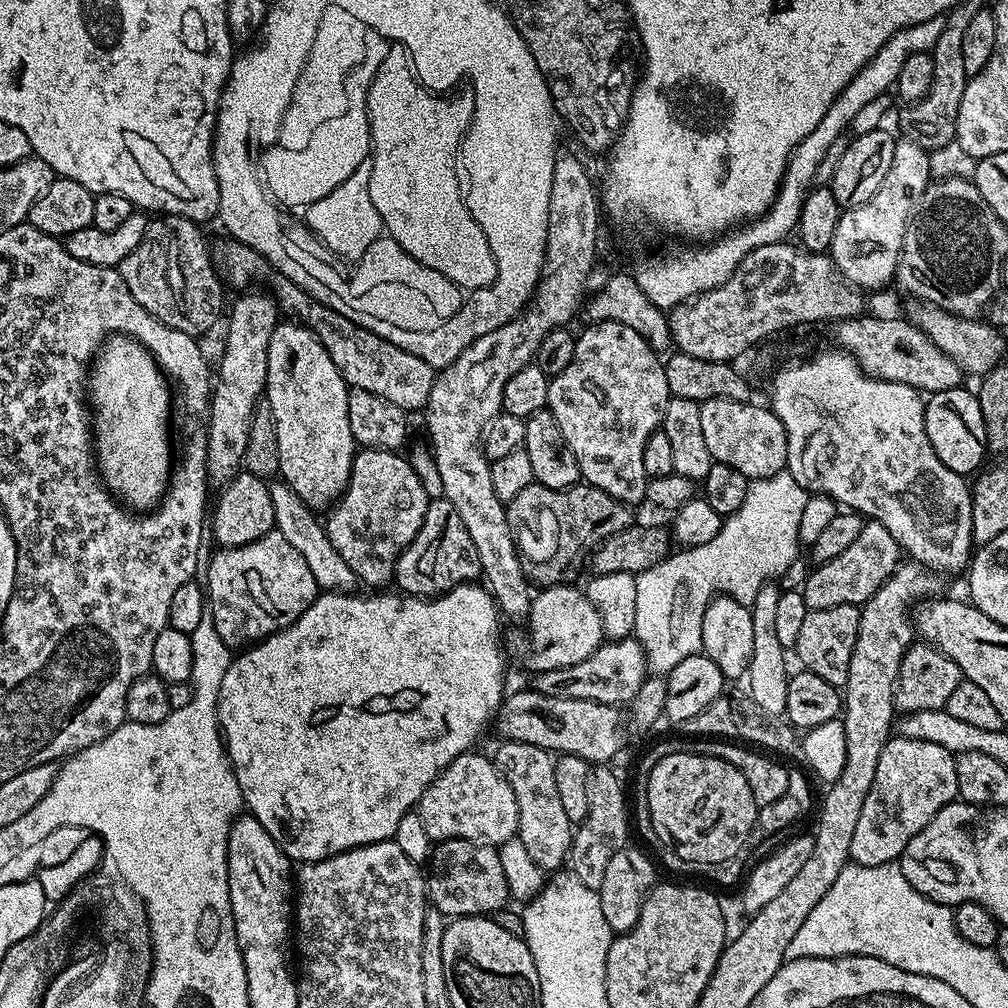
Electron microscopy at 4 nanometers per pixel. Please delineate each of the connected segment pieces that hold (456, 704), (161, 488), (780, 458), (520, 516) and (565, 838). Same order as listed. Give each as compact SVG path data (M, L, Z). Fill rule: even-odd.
M479 583L459 584L454 590L440 596L421 598L407 594L360 596L351 592L324 592L300 617L281 632L267 640L253 643L233 659L226 678L222 678L222 690L218 690L218 714L220 731L228 749L228 759L242 790L244 808L278 842L278 846L293 862L311 862L361 848L364 844L377 844L391 840L406 813L419 805L422 794L434 782L434 778L454 758L477 747L480 735L489 731L506 695L504 688L504 656L500 653L500 620L492 593Z
M119 334L109 335L102 347L97 351L90 365L90 408L94 413L94 459L98 465L98 471L108 489L113 494L118 494L129 509L151 510L164 499L164 493L168 490L168 481L172 479L172 469L174 467L174 455L172 456L172 440L168 437L168 415L174 408L174 396L170 391L170 381L156 365L156 360L148 353L148 349L143 348L137 340L129 336Z
M710 398L700 405L702 410L702 434L713 461L729 464L734 470L742 470L749 481L770 478L785 471L786 430L782 422L772 413L771 407L764 408L757 402L734 402L730 398Z
M538 483L526 486L518 498L507 505L508 526L514 530L516 551L520 553L520 565L529 581L536 586L551 586L575 581L576 567L589 559L590 553L600 541L633 527L633 509L627 504L610 498L606 490L598 490L592 484L578 483L573 488L547 488Z
M513 740L499 746L501 748L494 755L494 763L506 782L510 782L510 790L514 790L514 798L518 802L518 837L538 867L545 873L555 873L563 869L569 859L574 826L570 818L566 818L566 809L562 807L558 785L554 782L556 762L553 753Z

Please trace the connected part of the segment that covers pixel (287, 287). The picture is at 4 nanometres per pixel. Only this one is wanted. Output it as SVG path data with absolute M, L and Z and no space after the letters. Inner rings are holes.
M229 239L227 243L228 252L224 248L215 249L214 252L215 263L226 277L227 283L232 283L236 290L248 290L255 285L252 283L255 282L256 276L264 280L271 274L267 287L272 299L276 301L277 309L283 315L284 312L288 315L285 317L304 325L316 335L317 342L324 347L326 354L330 354L334 366L338 366L338 374L342 374L349 388L370 390L370 394L378 394L378 398L394 402L394 406L404 409L409 414L415 413L415 408L423 409L427 405L430 390L436 381L437 369L422 362L422 358L416 357L415 354L406 354L402 346L394 346L394 342L386 342L386 338L366 330L366 326L350 322L346 314L338 314L338 310L326 306L321 300L311 296L305 288L298 286L282 273L274 271L264 256L250 246L233 239Z

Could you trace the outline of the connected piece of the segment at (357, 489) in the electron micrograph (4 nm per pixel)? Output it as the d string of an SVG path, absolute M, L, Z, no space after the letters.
M360 448L352 463L348 489L327 513L328 537L361 585L383 589L383 584L393 583L398 558L414 542L418 530L422 530L422 518L426 518L429 503L408 458L400 452Z

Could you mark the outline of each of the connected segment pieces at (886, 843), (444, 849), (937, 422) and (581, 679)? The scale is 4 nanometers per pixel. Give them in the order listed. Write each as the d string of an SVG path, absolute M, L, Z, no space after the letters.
M893 735L882 746L874 786L866 794L858 827L850 842L850 857L862 866L882 866L899 861L910 838L958 796L956 756L934 742L918 742L916 738Z
M464 839L439 841L431 851L429 866L426 876L429 901L447 919L495 914L510 900L498 851L491 845Z
M961 386L931 393L924 406L924 421L926 438L930 438L930 446L934 446L934 454L942 458L942 466L968 478L985 463L983 460L988 447L986 446L986 422L982 422L979 395L975 391L967 392L966 388Z
M625 638L601 644L598 651L586 658L586 662L576 662L574 666L539 673L535 677L537 680L534 688L547 696L582 698L590 702L628 706L634 694L638 694L638 686L642 686L647 675L648 663L642 646L635 638Z

